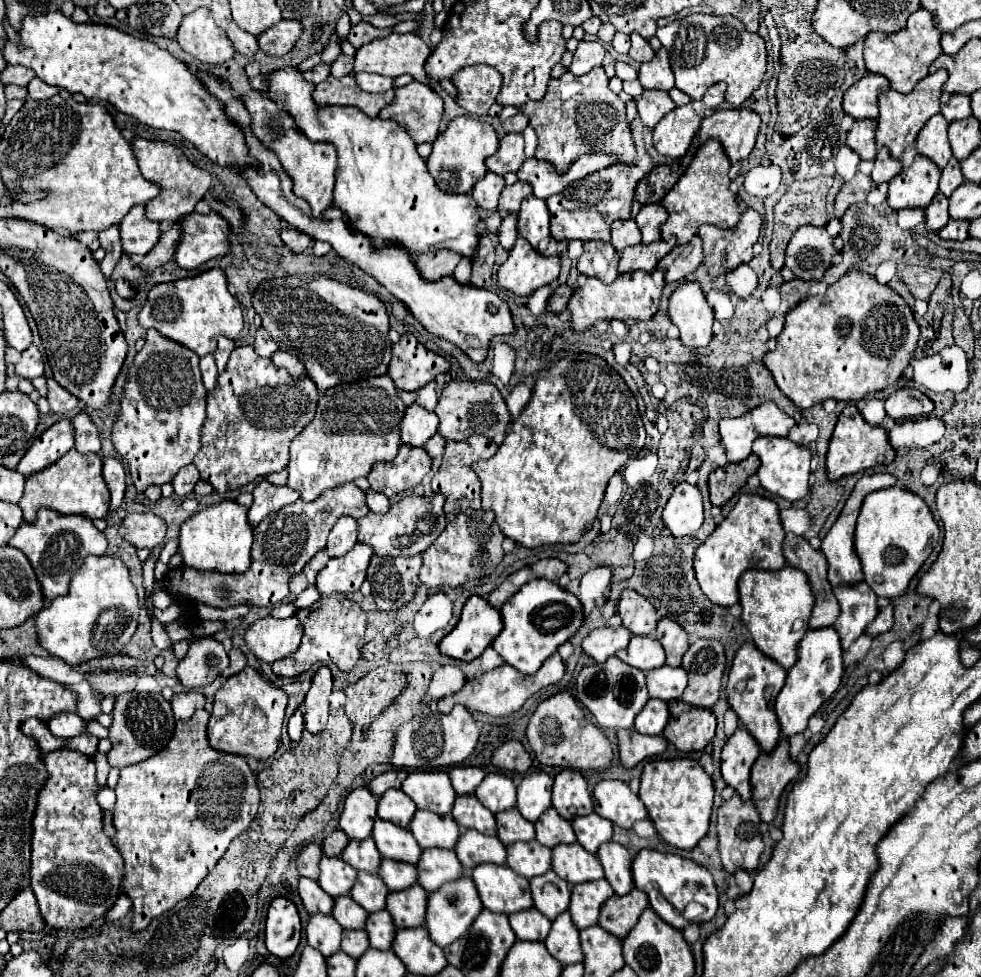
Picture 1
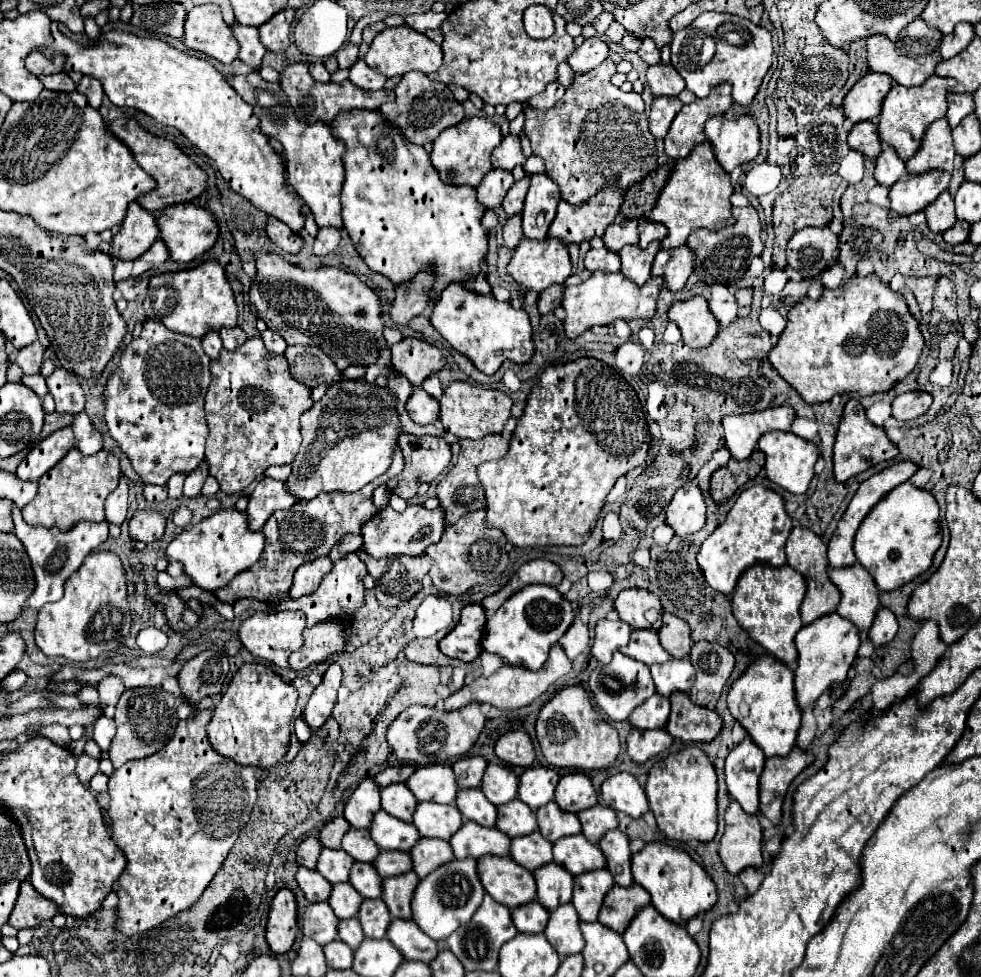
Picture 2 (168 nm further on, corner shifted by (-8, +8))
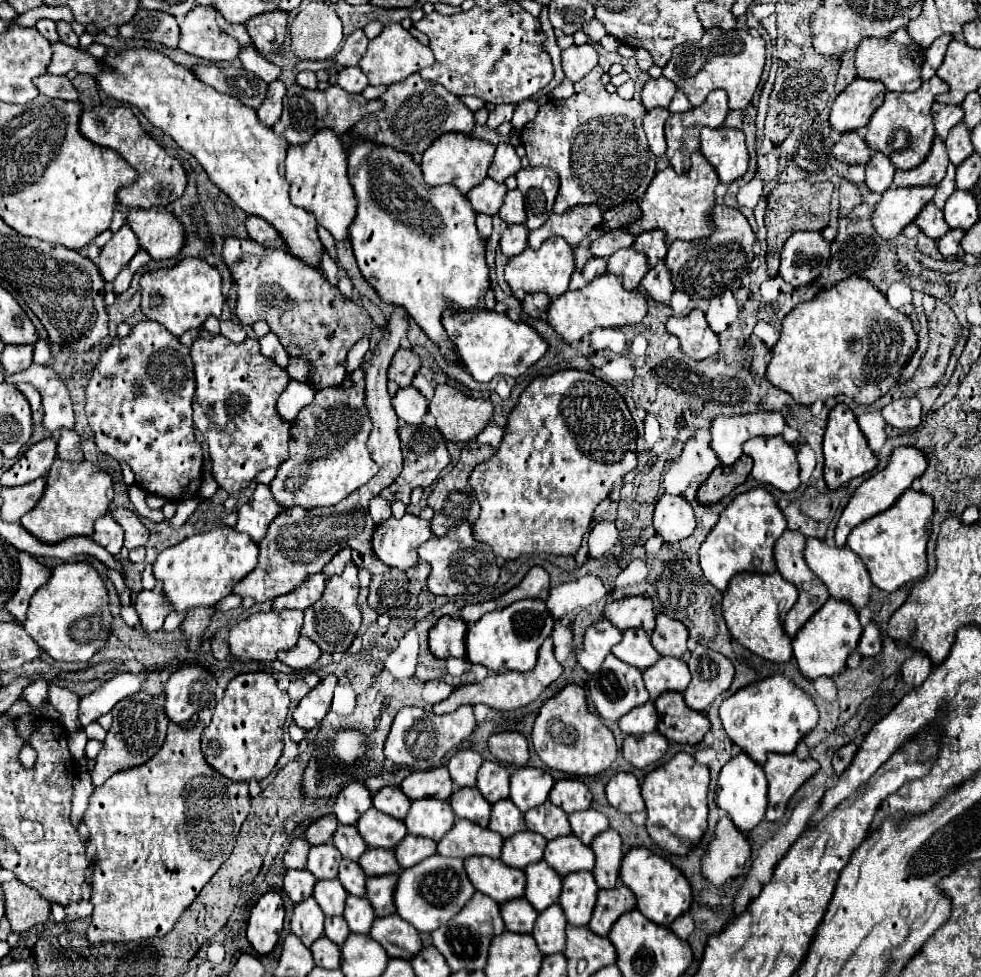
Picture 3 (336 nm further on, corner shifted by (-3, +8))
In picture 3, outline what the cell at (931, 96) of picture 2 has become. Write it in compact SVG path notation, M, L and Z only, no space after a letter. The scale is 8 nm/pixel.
M931 77L913 93L887 91L883 105L873 113L873 117L867 125L865 143L869 147L875 147L877 151L887 153L891 157L891 163L897 169L907 171L907 169L917 167L927 157L933 137L935 137L931 105L935 103L935 97L939 93L947 93L947 91L949 91L949 85L945 81L941 81L939 77Z

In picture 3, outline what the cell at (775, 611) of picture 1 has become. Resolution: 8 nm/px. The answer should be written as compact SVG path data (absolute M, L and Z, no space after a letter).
M779 571L767 573L737 573L723 593L723 617L731 635L749 651L773 663L787 663L793 657L791 637L783 629L783 617L797 601L797 589L781 577Z

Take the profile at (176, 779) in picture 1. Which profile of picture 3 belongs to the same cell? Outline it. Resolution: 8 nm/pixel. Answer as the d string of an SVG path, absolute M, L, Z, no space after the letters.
M197 721L193 729L171 723L163 747L147 765L123 769L123 773L115 773L107 783L95 787L83 815L89 827L89 841L95 847L95 871L91 879L91 903L95 909L87 929L91 943L129 943L155 935L163 937L231 855L235 837L249 813L249 783L227 781L227 777L221 777L221 773L215 773L207 765L201 753L203 727L203 721Z

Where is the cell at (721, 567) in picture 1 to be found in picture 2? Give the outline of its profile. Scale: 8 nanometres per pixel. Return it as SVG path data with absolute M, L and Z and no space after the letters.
M752 485L744 489L734 507L728 511L726 521L716 527L716 531L702 543L698 551L698 565L712 589L730 595L736 587L738 577L752 565L772 565L782 567L786 563L784 543L792 531L794 523L784 509L784 499L764 485Z

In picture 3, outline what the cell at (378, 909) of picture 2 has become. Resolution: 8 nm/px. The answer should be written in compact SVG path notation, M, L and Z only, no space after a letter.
M347 897L343 917L353 933L369 933L375 921L375 909L371 909L371 903L365 897Z

